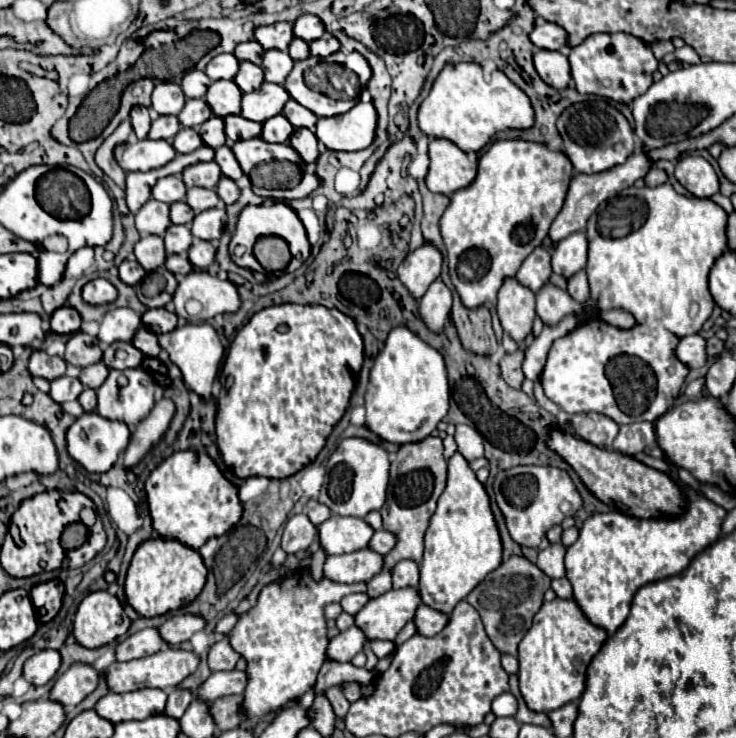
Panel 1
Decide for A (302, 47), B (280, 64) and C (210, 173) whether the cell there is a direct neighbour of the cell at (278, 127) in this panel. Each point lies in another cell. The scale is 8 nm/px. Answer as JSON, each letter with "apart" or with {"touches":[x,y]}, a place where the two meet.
{"A":"apart","B":"apart","C":"apart"}

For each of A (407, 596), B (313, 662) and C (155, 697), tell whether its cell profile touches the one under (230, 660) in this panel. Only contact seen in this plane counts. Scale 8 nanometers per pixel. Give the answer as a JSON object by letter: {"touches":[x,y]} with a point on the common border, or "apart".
{"A":"apart","B":{"touches":[232,647]},"C":"apart"}

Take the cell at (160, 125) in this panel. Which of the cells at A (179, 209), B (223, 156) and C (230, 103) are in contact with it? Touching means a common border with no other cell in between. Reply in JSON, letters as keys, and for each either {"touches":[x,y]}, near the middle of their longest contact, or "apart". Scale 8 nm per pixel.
{"A":"apart","B":"apart","C":"apart"}

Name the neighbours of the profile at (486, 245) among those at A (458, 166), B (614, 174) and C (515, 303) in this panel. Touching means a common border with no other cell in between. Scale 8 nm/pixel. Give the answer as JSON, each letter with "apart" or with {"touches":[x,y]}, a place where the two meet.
{"A":{"touches":[471,181]},"B":{"touches":[562,204]},"C":{"touches":[500,288]}}

